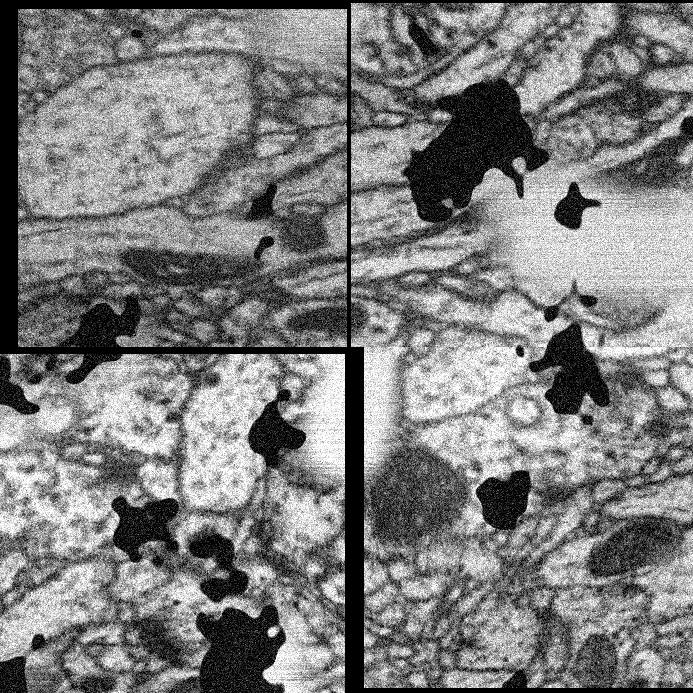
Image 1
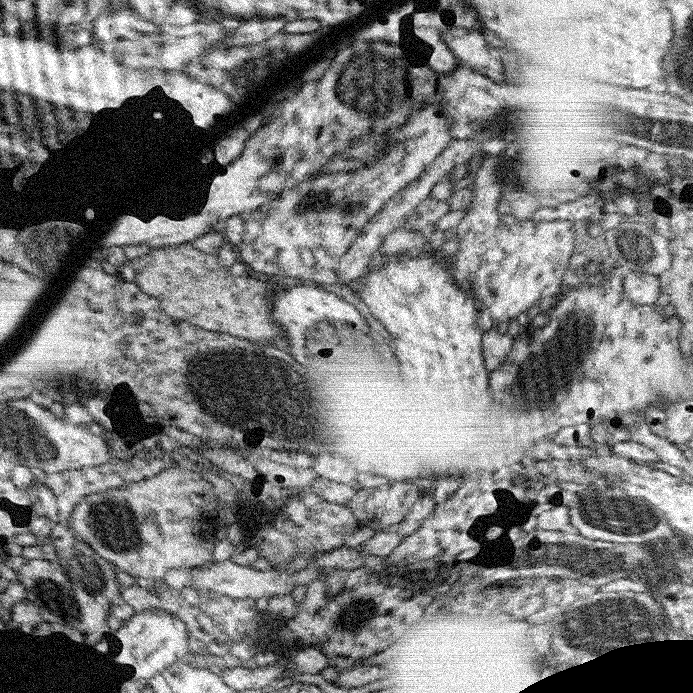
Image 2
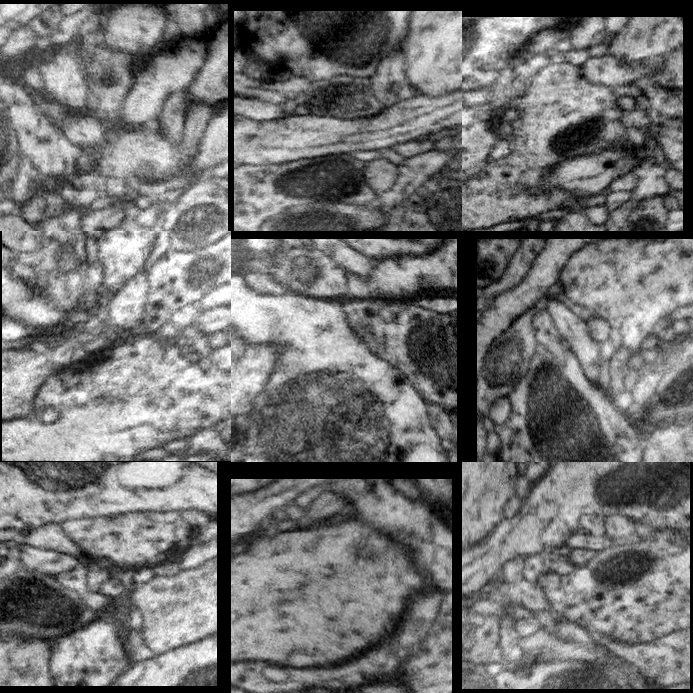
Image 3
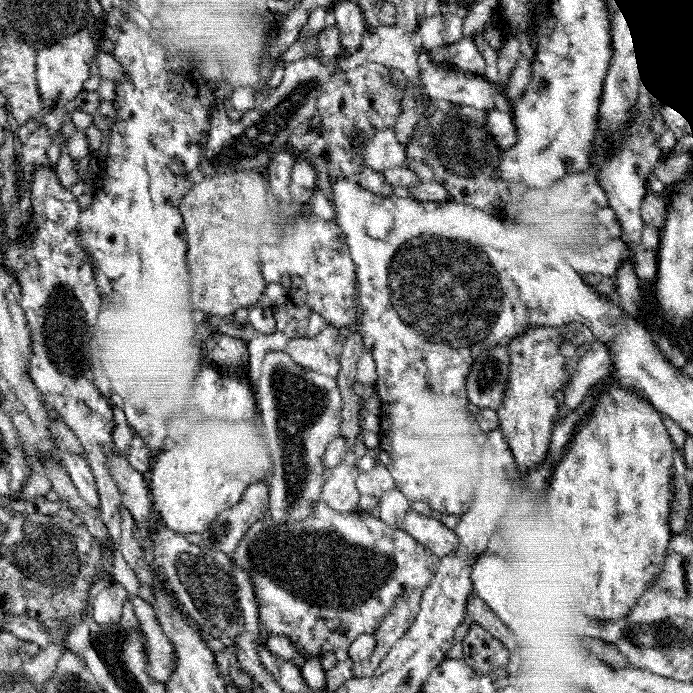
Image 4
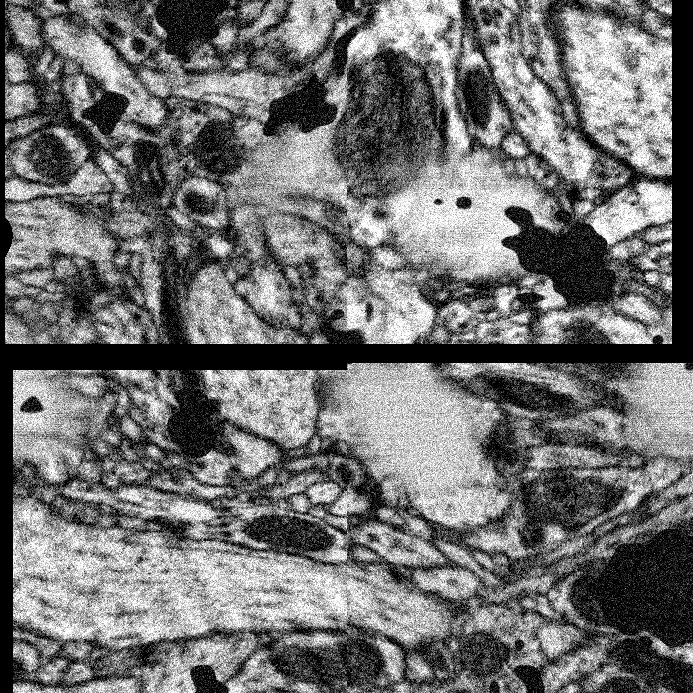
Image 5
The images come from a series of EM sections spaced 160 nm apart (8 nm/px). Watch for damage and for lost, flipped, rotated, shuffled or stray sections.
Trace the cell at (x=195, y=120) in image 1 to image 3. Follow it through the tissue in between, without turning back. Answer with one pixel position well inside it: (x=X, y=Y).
(x=298, y=597)

